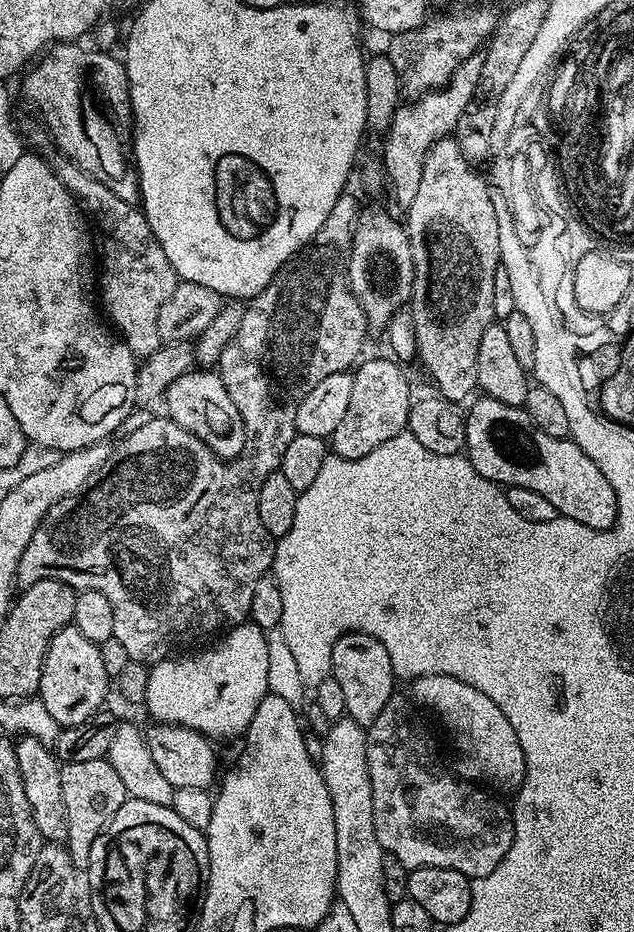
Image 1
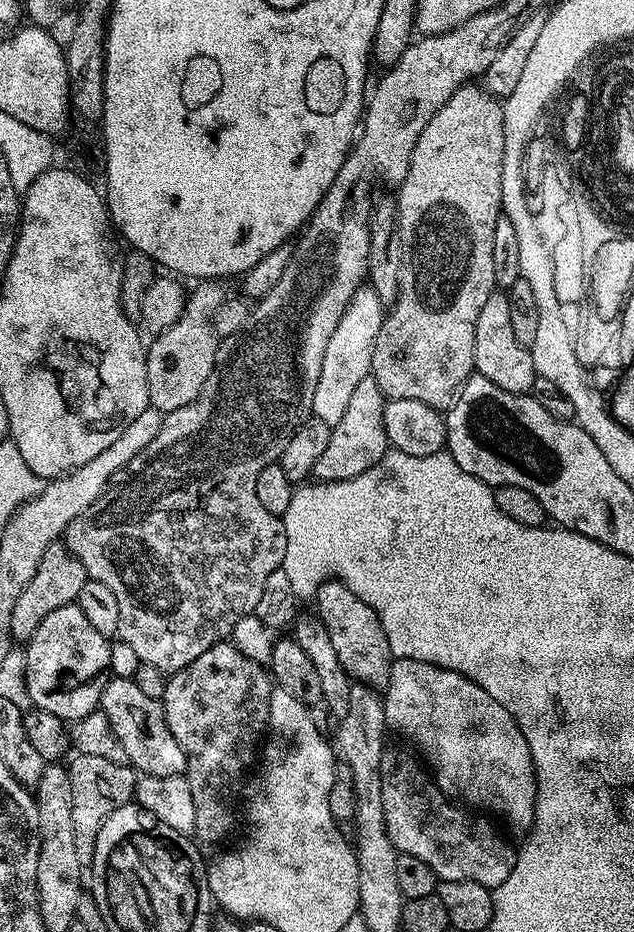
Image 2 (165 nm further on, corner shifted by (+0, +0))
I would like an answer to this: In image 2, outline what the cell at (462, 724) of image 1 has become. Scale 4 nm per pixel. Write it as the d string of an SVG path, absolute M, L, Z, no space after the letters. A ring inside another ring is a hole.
M410 658L393 659L388 687L383 689L382 699L385 725L391 731L393 728L398 735L405 736L410 743L416 744L415 751L426 764L428 759L427 767L436 768L434 779L445 796L465 805L481 804L497 812L510 827L517 828L520 834L527 833L534 822L536 809L536 771L530 746L526 746L526 738L522 730L518 730L518 722L514 722L506 706L498 706L498 702L494 702L494 698L490 698L482 686L470 682L470 678L430 662L418 662Z

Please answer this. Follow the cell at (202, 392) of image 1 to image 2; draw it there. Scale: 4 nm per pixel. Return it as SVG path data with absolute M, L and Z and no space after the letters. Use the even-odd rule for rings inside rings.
M202 280L195 285L196 288L187 293L184 302L184 316L165 332L159 333L156 340L147 345L148 361L146 362L146 382L148 383L148 403L157 408L160 413L173 412L199 398L200 392L212 379L212 372L216 369L216 349L218 335L213 327L210 317L219 310L230 297L227 283L224 280Z

